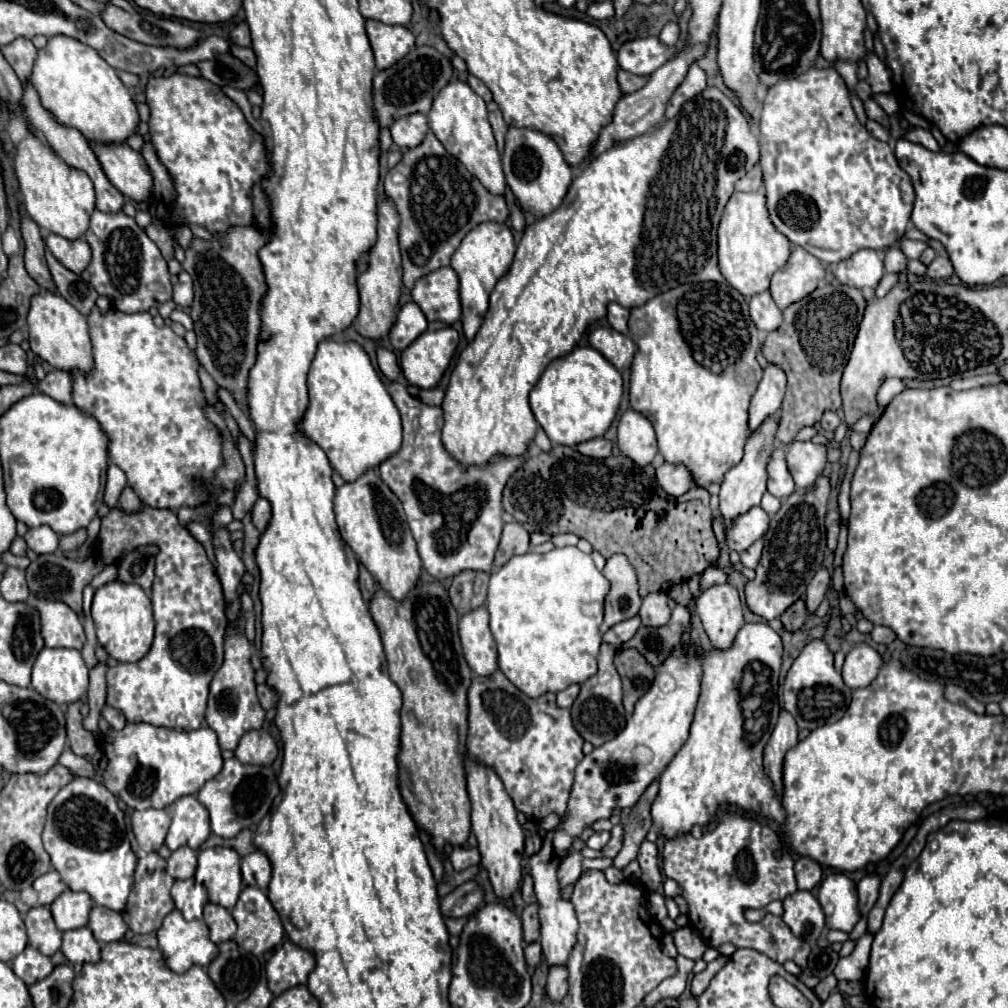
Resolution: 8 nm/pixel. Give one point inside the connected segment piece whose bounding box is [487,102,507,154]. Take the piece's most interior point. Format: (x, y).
(496, 120)

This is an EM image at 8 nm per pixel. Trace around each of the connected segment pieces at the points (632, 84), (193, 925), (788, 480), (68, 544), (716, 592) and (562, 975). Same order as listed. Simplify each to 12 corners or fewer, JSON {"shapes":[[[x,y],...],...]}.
{"shapes":[[[617,70],[617,84],[623,94],[643,88],[647,76]],[[179,910],[163,918],[157,940],[177,974],[207,966],[219,952],[203,920]],[[785,446],[769,460],[767,492],[787,498],[795,482],[785,464]],[[87,530],[61,536],[59,548],[77,550],[87,540]],[[737,590],[701,592],[697,614],[715,648],[729,648],[743,622]],[[549,966],[547,994],[553,1002],[567,996],[567,968]]]}

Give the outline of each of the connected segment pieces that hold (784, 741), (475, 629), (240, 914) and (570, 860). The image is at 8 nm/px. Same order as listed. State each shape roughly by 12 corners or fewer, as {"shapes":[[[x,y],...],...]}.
{"shapes":[[[789,712],[765,746],[765,773],[783,794],[783,758],[797,744],[797,724]],[[479,606],[459,620],[467,664],[479,676],[497,670],[489,612]],[[243,886],[231,912],[235,942],[255,942],[253,954],[277,948],[283,924],[255,886]],[[576,838],[573,852],[559,868],[561,888],[581,876],[581,850],[585,842]]]}

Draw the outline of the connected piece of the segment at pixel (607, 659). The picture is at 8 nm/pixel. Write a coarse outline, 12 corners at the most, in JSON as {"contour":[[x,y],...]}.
{"contour":[[601,646],[599,672],[571,706],[575,730],[601,746],[625,728],[617,648]]}

